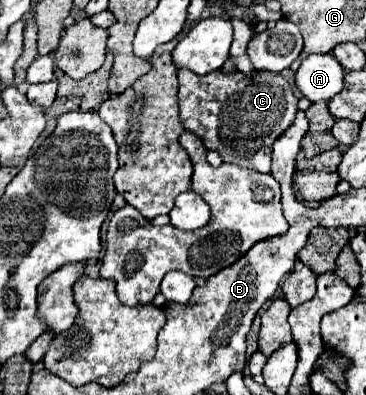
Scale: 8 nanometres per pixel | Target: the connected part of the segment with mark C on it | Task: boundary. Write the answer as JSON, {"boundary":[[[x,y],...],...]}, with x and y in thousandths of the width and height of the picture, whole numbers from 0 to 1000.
{"boundary":[[[495,177],[489,213],[489,273],[505,329],[533,334],[571,380],[593,380],[609,410],[702,435],[740,430],[746,359],[801,314],[811,284],[811,243],[773,192],[697,182],[686,197],[669,197],[658,182],[615,192],[604,177],[533,192]]]}

